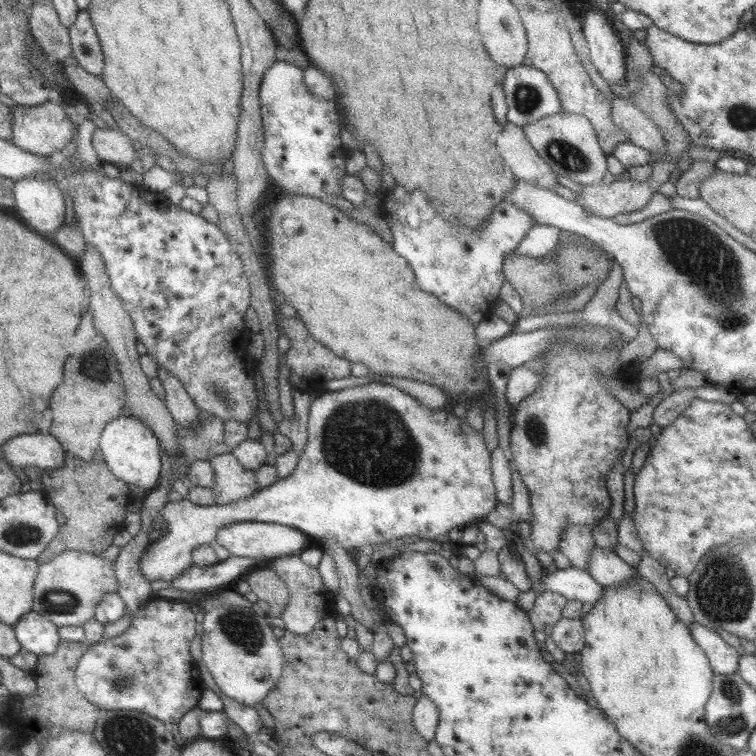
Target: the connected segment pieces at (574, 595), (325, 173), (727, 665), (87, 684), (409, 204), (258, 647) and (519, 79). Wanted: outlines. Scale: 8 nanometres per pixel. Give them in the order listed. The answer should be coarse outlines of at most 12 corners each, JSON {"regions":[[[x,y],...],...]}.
{"regions":[[[575,566],[542,571],[539,585],[591,605],[603,587]],[[275,60],[258,96],[270,184],[341,196],[337,104]],[[695,621],[693,641],[714,674],[736,673],[738,654],[715,631]],[[152,597],[89,644],[83,697],[177,723],[205,686],[189,603]],[[383,193],[391,248],[473,325],[534,225],[503,200],[477,230]],[[204,611],[201,660],[247,707],[279,680],[282,650],[265,617]],[[527,65],[502,78],[506,122],[561,112],[547,75]]]}

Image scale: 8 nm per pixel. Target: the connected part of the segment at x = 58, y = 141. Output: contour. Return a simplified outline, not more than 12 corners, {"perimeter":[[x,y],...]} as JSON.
{"perimeter":[[55,98],[11,108],[11,141],[47,157],[76,138]]}

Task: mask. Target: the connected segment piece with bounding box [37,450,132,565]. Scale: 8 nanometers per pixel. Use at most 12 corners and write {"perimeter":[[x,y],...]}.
{"perimeter":[[99,450],[65,453],[40,470],[43,494],[65,517],[37,558],[100,553],[132,499]]}

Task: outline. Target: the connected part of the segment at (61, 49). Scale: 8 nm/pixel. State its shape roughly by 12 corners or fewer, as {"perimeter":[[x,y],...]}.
{"perimeter":[[51,2],[24,6],[36,44],[65,63],[71,55],[68,29]]}

